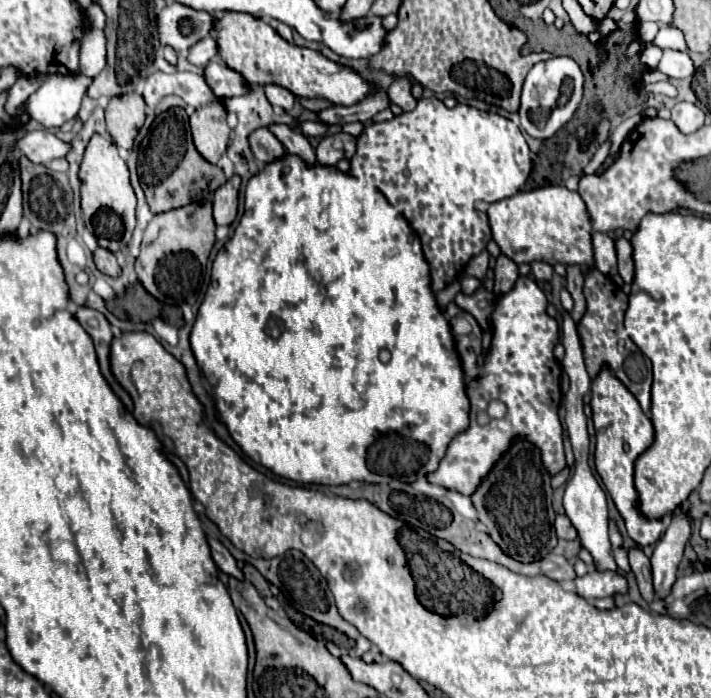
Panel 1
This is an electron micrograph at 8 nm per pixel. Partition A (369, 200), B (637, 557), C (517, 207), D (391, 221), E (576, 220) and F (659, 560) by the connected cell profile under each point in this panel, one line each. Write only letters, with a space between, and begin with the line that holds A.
A D
B
C E
F

